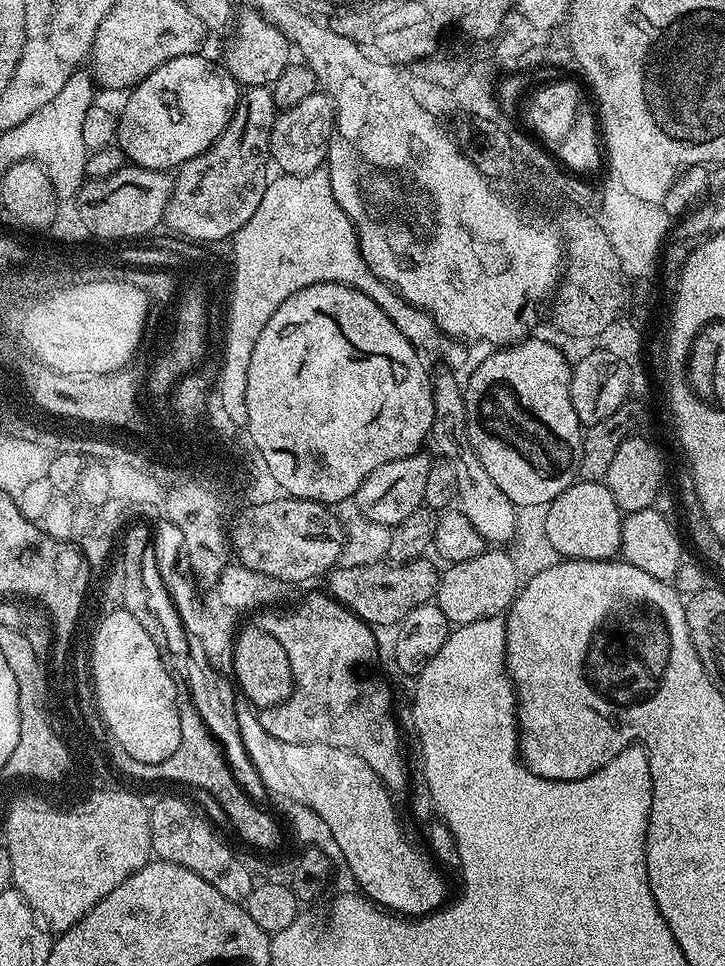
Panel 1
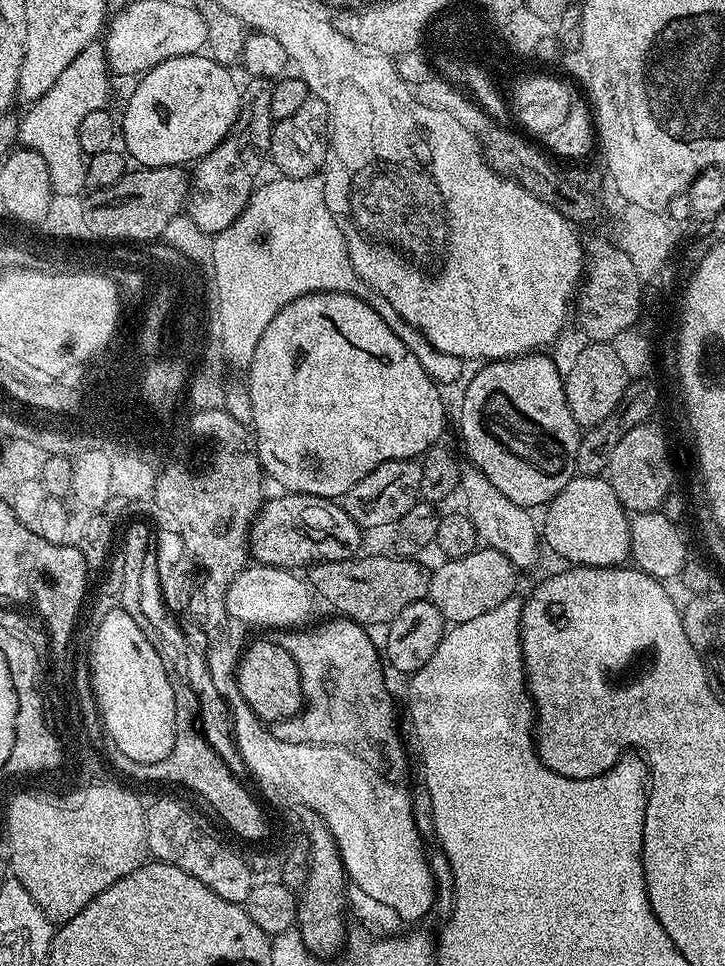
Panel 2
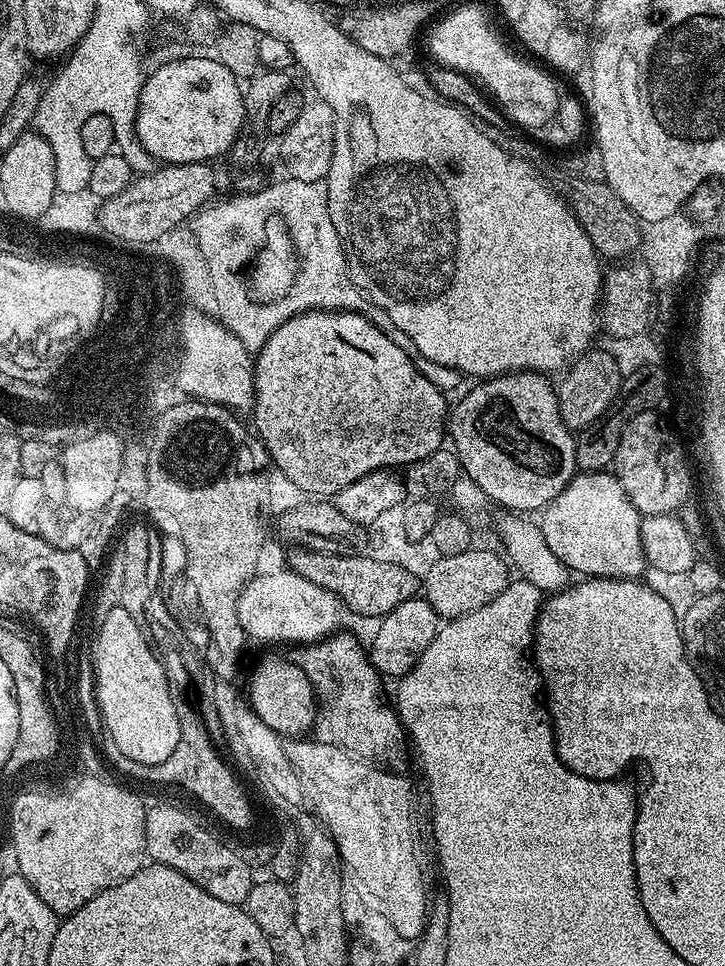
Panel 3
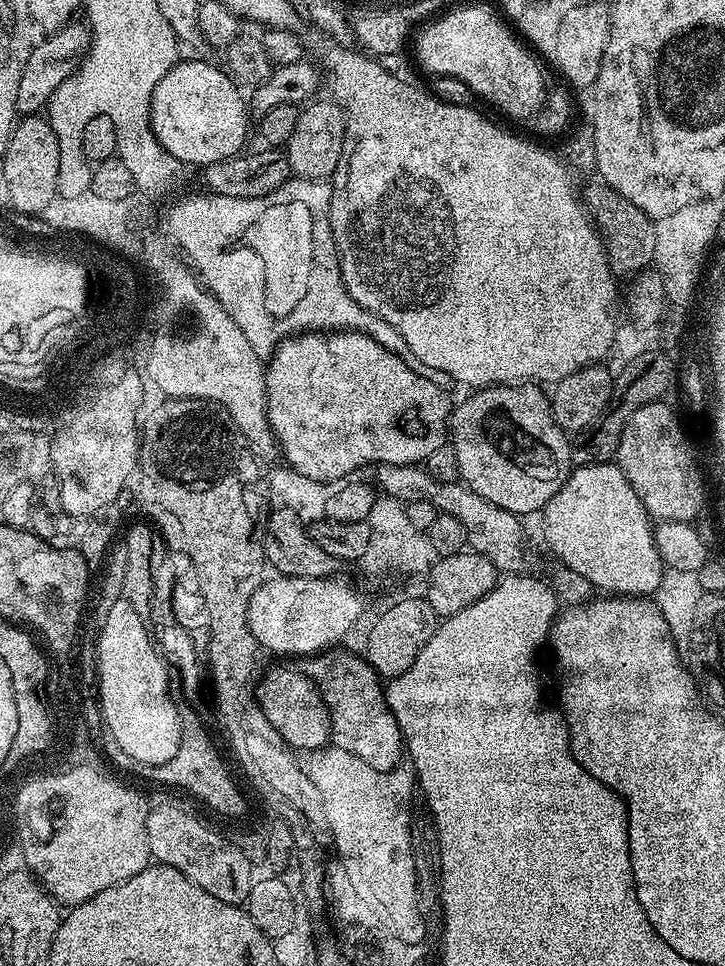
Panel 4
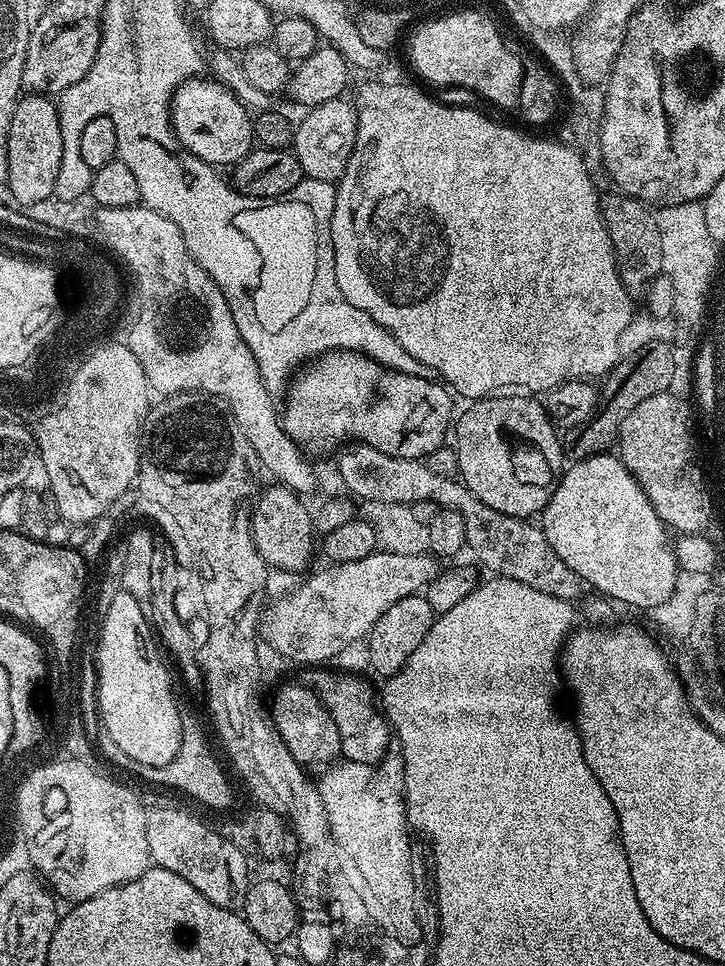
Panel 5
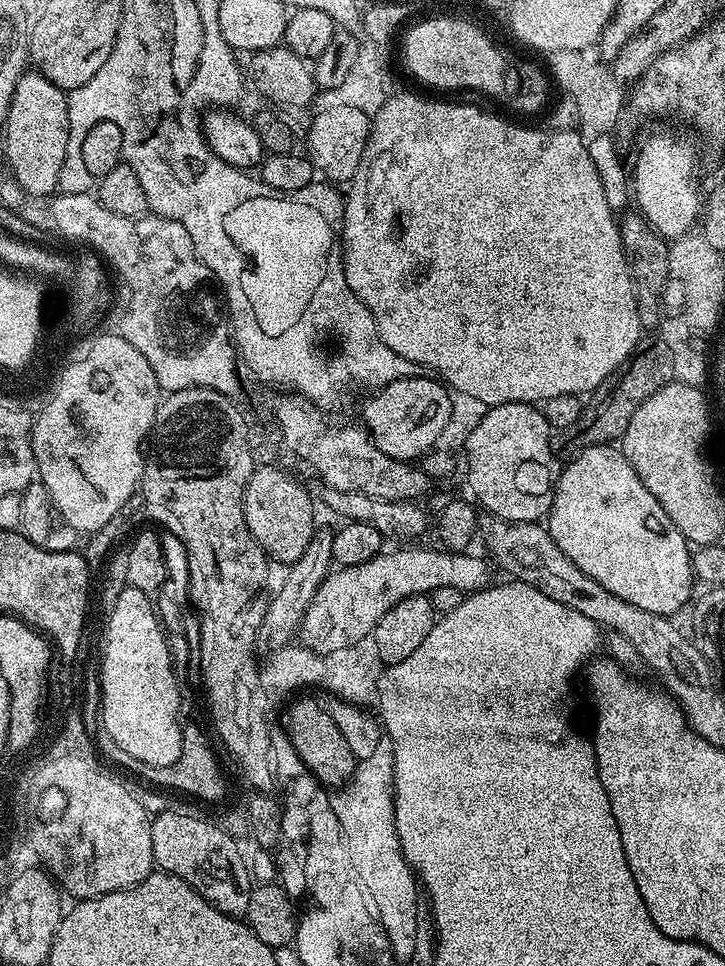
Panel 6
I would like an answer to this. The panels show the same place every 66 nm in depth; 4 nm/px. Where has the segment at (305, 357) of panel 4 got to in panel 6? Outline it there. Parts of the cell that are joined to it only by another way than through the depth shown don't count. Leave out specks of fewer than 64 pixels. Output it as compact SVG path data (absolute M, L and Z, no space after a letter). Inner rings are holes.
M427 375L407 376L404 380L395 380L379 389L364 404L363 427L382 450L382 454L402 457L416 456L430 452L437 447L446 422L450 422L452 396L449 389L439 379ZM432 379L432 380L427 380Z

